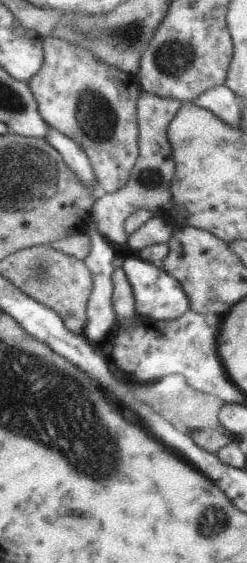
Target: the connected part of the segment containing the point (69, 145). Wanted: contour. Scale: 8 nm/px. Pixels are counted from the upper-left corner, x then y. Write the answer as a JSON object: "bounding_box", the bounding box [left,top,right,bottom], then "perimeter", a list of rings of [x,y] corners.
{"bounding_box":[46,126,102,197],"perimeter":[[[53,126],[48,127],[46,139],[61,153],[61,157],[64,157],[64,160],[76,171],[77,175],[90,188],[94,189],[94,196],[99,197],[99,193],[102,194],[102,192],[100,192],[91,164],[88,162],[88,157],[82,151],[81,146]]]}

